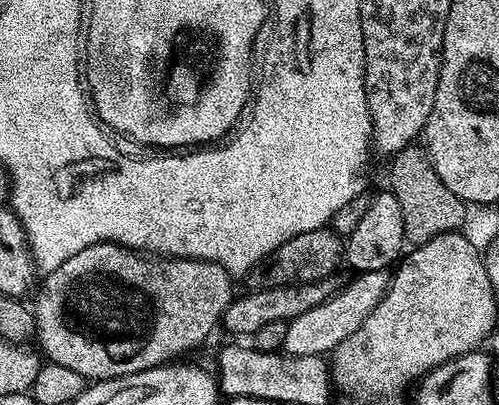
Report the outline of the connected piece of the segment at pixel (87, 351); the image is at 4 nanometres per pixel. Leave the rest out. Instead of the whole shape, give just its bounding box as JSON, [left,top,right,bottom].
[34,242,234,380]

